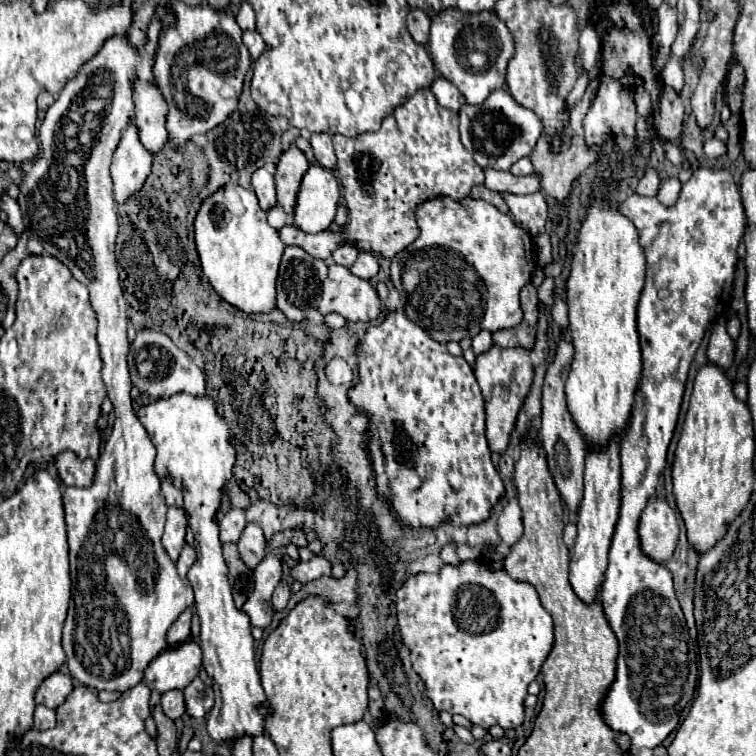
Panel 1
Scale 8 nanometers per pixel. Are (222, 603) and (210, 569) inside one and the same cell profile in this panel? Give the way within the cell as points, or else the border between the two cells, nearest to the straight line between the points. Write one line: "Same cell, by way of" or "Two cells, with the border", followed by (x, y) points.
Same cell, by way of (216, 588)

